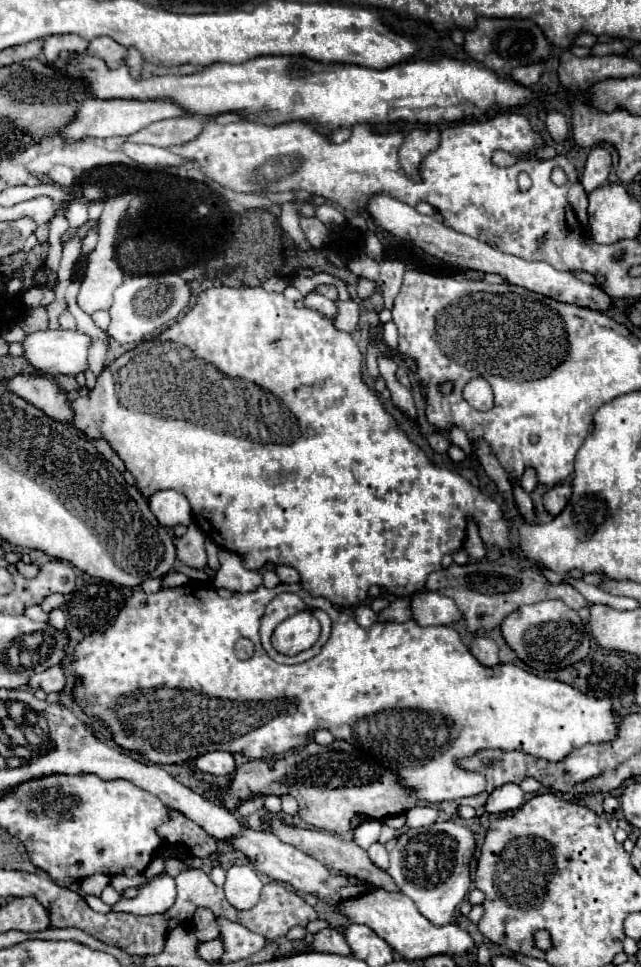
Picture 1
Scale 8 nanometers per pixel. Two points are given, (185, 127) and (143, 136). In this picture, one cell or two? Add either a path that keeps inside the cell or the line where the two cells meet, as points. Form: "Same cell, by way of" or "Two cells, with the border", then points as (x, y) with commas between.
Same cell, by way of (173, 138)

